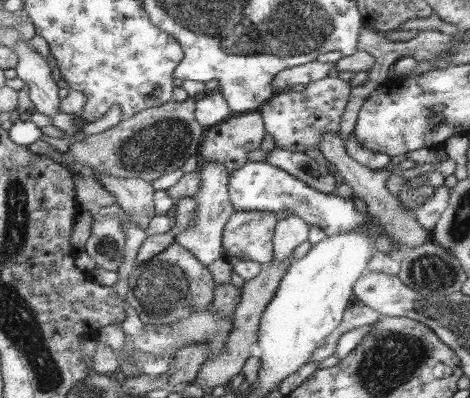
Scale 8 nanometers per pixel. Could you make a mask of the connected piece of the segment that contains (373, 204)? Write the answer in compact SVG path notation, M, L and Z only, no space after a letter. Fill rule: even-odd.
M326 132L324 140L319 147L319 150L323 153L323 157L327 159L336 170L339 179L343 178L345 184L351 186L356 197L367 203L366 212L371 213L374 217L379 217L379 223L385 226L385 232L391 234L391 238L395 240L395 244L401 246L401 250L392 254L393 257L398 258L401 256L401 252L407 250L407 248L415 248L415 246L421 246L429 241L427 229L423 228L421 224L405 210L405 207L401 205L401 199L395 197L389 189L385 187L387 178L391 176L392 167L376 170L357 162L355 159L351 159L345 151L344 142L335 133Z

